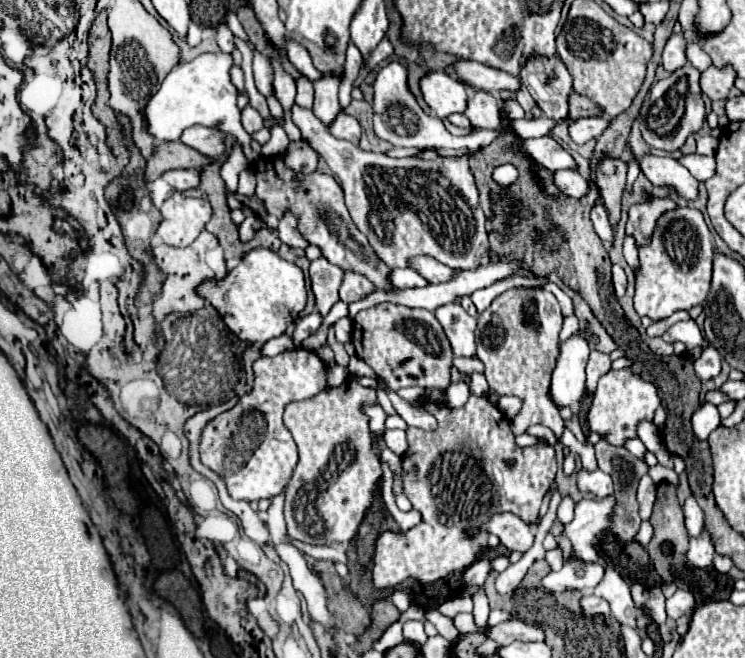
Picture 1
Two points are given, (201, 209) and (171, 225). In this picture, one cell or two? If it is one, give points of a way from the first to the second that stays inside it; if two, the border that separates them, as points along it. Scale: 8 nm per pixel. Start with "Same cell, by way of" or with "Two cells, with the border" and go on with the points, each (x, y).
Same cell, by way of (185, 215)

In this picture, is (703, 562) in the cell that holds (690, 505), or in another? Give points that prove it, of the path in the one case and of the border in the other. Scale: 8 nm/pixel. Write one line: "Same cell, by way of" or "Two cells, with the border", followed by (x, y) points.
Two cells, with the border (689, 537), (699, 536), (699, 533), (702, 533), (702, 530), (705, 527)

